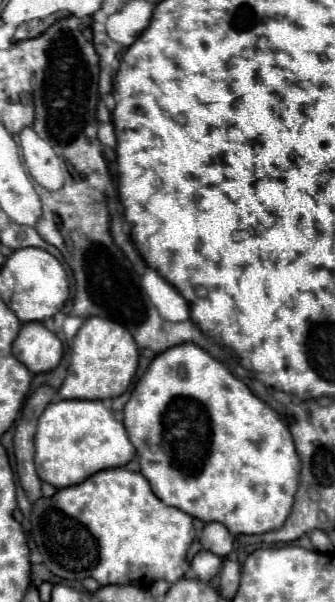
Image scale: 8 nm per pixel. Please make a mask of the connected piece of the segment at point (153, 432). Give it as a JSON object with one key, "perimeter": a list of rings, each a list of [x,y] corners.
{"perimeter":[[[178,344],[178,348],[168,348],[166,352],[158,354],[150,362],[148,370],[144,372],[144,376],[134,386],[134,390],[130,394],[130,400],[126,402],[126,406],[122,410],[122,416],[124,416],[124,426],[126,426],[126,432],[128,432],[128,438],[134,444],[138,460],[140,460],[140,472],[142,472],[142,476],[146,476],[146,480],[150,480],[152,492],[164,504],[176,506],[176,508],[184,510],[186,514],[190,514],[194,518],[200,518],[202,522],[222,522],[232,534],[264,534],[264,532],[278,530],[278,528],[284,526],[284,522],[286,522],[286,518],[292,510],[294,494],[298,490],[300,456],[294,448],[288,426],[284,424],[280,414],[274,408],[270,408],[266,402],[262,402],[258,396],[254,396],[252,390],[240,378],[236,378],[224,362],[212,358],[206,350],[198,348],[196,344]]]}

